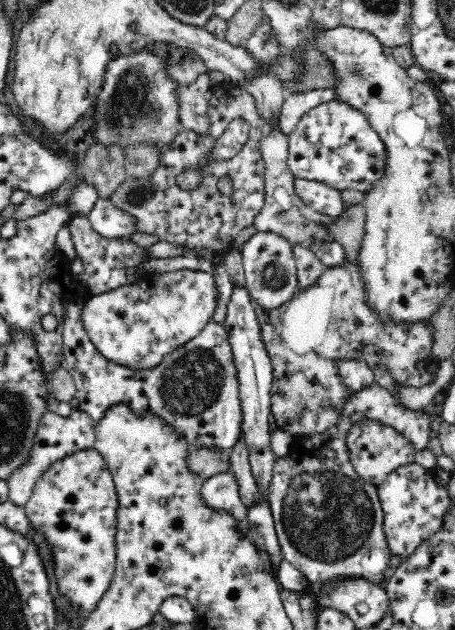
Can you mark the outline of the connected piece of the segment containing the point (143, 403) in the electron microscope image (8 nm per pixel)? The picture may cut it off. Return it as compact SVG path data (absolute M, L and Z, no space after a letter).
M68 305L60 327L65 355L63 365L70 372L74 386L76 386L80 410L98 422L104 419L108 409L116 405L124 405L136 417L152 416L162 420L165 427L171 429L176 437L183 439L190 447L211 449L212 452L230 456L232 449L240 441L240 437L243 437L241 428L243 415L239 400L238 380L236 380L237 371L227 338L227 328L222 323L210 320L196 337L165 353L156 365L136 368L109 360L96 348L96 344L92 343L83 325L81 309L80 305Z

